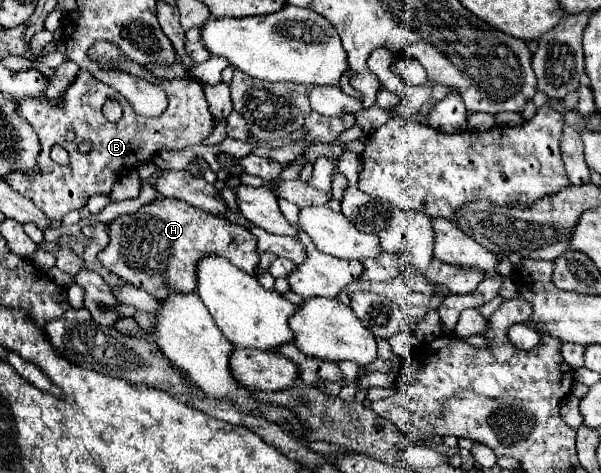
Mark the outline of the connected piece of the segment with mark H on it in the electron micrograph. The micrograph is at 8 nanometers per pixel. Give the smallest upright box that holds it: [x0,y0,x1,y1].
[99,200,259,300]

